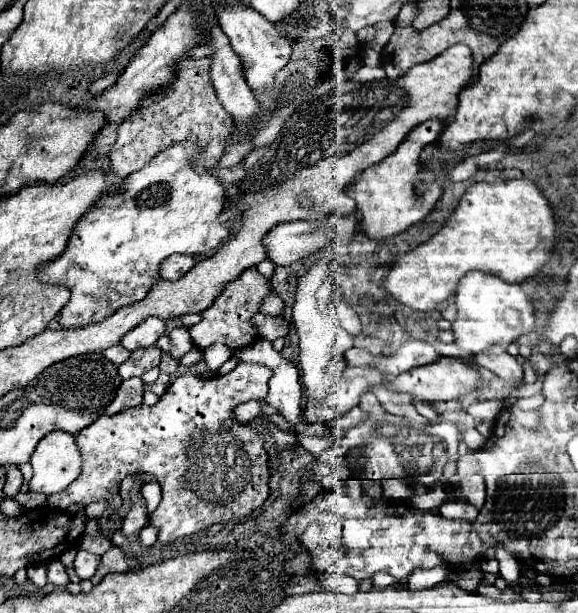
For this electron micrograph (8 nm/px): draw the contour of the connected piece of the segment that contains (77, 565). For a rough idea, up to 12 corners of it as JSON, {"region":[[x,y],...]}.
{"region":[[77,552],[73,568],[77,576],[91,578],[97,570],[99,556]]}

